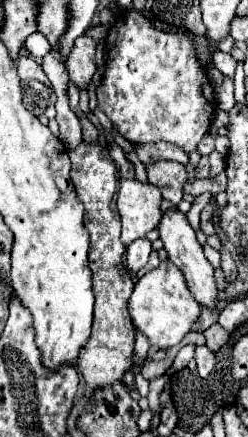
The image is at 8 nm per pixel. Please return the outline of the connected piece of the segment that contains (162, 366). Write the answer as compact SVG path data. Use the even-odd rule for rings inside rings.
M186 335L179 344L166 350L166 356L163 360L159 362L152 361L148 364L144 364L141 370L143 377L150 381L151 379L155 379L157 376L165 374L172 366L174 358L184 345L186 345Z

